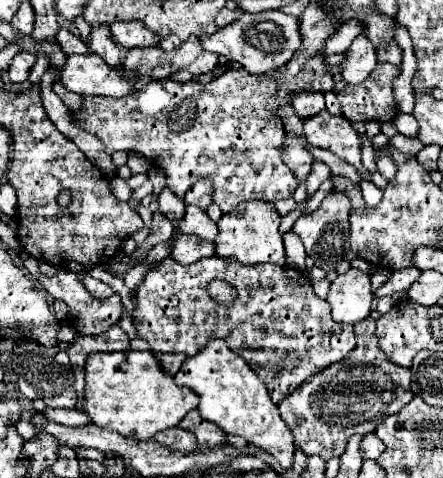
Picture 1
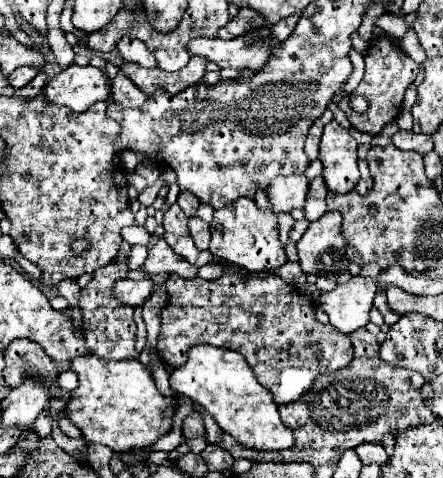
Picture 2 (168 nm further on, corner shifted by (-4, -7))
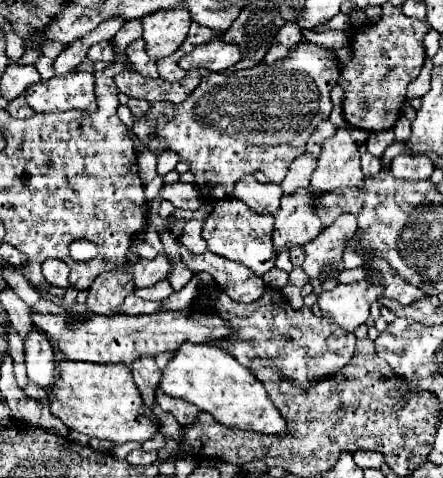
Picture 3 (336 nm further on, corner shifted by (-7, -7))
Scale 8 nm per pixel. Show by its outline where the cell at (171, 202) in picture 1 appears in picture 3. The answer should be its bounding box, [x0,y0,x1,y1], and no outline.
[181,248,267,304]

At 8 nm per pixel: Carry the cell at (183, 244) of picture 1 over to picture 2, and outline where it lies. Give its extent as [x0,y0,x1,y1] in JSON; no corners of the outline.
[142,238,198,278]

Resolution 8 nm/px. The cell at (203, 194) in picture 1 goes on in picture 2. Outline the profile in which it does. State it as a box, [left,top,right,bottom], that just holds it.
[178,192,200,218]

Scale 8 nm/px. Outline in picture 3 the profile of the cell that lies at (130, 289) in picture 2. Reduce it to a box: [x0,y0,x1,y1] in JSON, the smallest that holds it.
[135,278,173,300]

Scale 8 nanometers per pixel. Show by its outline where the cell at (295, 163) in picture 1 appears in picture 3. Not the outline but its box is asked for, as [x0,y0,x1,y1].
[233,176,281,214]

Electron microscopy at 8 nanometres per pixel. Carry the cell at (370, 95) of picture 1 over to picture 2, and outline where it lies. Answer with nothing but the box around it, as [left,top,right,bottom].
[338,36,420,134]

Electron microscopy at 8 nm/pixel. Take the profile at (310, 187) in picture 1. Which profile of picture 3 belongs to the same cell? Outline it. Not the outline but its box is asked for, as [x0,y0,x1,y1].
[273,190,323,254]

